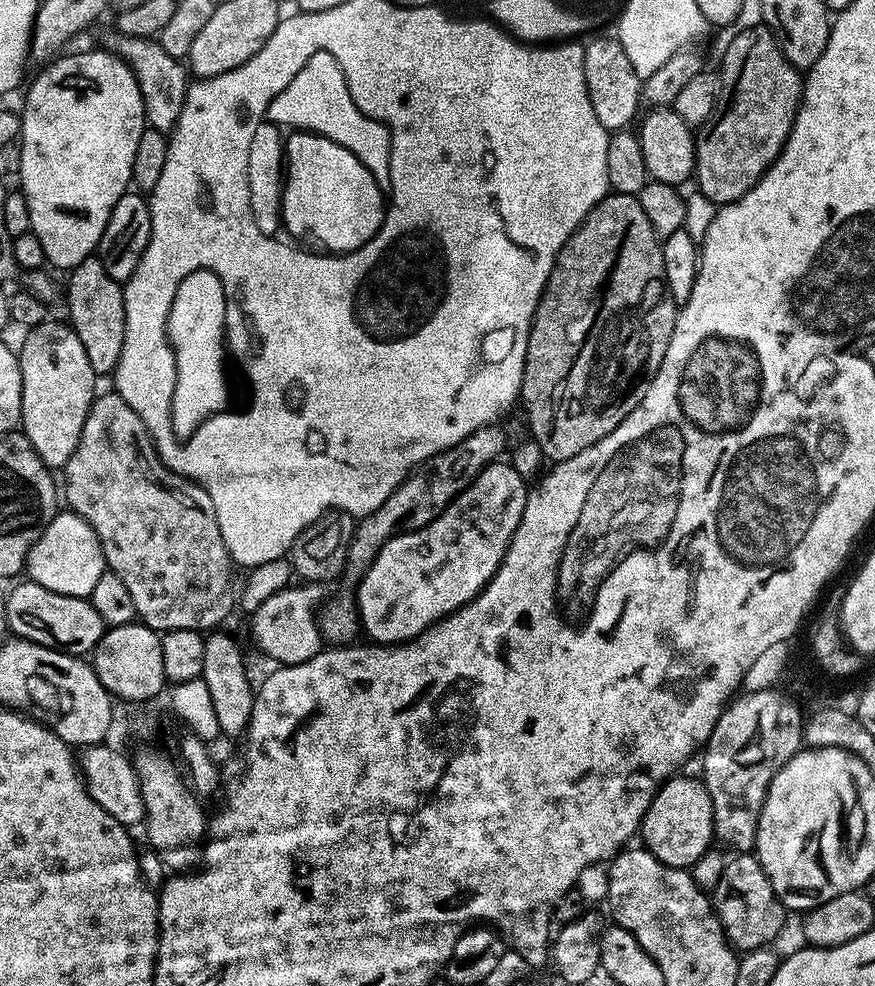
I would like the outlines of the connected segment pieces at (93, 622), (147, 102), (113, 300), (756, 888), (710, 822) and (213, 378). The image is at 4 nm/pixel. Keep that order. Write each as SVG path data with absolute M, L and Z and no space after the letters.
M29 580L19 581L4 602L11 633L23 640L32 640L48 648L57 648L72 655L91 653L104 636L106 625L87 597L62 595Z
M119 34L113 36L111 51L132 68L132 73L136 75L136 81L144 95L144 114L147 123L160 132L171 133L182 114L182 106L188 93L189 69L177 57L166 54L166 50L162 50L162 46L155 39Z
M98 258L83 260L77 268L71 269L68 280L68 316L70 327L76 331L82 346L86 346L86 354L90 358L90 366L95 370L97 377L115 373L116 364L122 354L122 342L126 330L126 310L124 309L124 290L121 281L110 278L106 274L106 266Z
M733 855L722 870L722 878L718 878L718 886L711 889L710 899L728 943L741 953L771 945L784 928L784 903L774 894L774 886L770 886L770 878L766 878L766 870L755 855Z
M677 774L660 785L640 824L639 835L644 836L643 847L652 852L654 858L671 868L688 870L708 848L713 847L716 831L714 806L703 779L683 775Z
M205 272L199 278L185 277L168 312L166 340L170 348L172 344L170 355L177 364L177 384L170 413L170 432L176 438L191 438L202 421L229 407L228 376L224 373L226 297L221 285L215 282L215 277Z

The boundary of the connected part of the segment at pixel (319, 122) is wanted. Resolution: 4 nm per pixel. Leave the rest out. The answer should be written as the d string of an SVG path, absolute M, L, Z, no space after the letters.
M313 54L302 66L302 70L294 75L290 86L286 86L282 94L272 99L266 116L279 126L289 124L289 129L307 130L333 140L338 146L344 146L354 154L358 162L372 173L384 174L388 171L392 131L381 120L371 120L366 114L362 114L362 110L358 110L358 106L354 106L344 72L338 66L334 54Z

